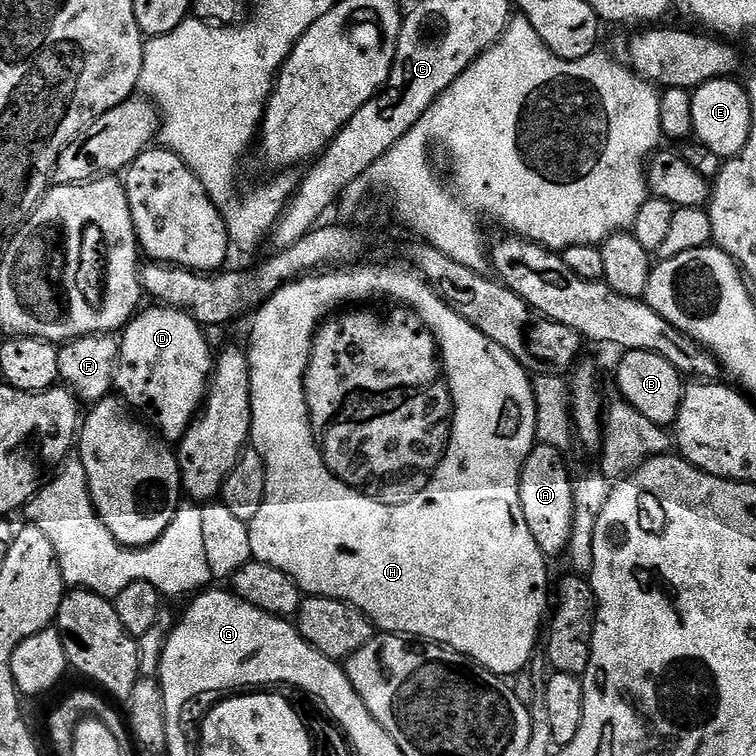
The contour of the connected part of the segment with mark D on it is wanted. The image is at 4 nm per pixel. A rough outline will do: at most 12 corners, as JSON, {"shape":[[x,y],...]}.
{"shape":[[183,308],[137,311],[112,386],[165,441],[204,407],[214,351]]}

